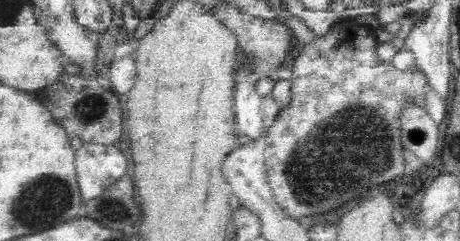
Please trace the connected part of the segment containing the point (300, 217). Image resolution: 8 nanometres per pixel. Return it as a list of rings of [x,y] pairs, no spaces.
[[[344,19],[342,22],[338,21],[324,35],[315,35],[310,43],[297,44],[294,55],[290,59],[288,77],[290,79],[290,97],[288,103],[280,109],[276,120],[266,131],[264,131],[264,149],[263,162],[265,165],[265,172],[270,187],[270,192],[274,197],[274,202],[282,211],[282,214],[294,222],[294,224],[301,225],[302,221],[306,219],[326,222],[327,215],[332,215],[340,209],[344,209],[346,205],[350,205],[352,201],[360,201],[364,199],[368,193],[372,193],[374,189],[394,183],[398,179],[404,179],[408,171],[408,159],[404,155],[404,145],[402,143],[402,122],[400,117],[404,115],[404,111],[408,107],[417,107],[423,113],[428,113],[428,101],[425,98],[425,91],[428,88],[426,72],[416,65],[416,69],[411,66],[408,69],[396,69],[392,61],[384,61],[382,57],[378,57],[378,37],[375,29],[365,25],[364,23],[357,23],[353,20]]]

